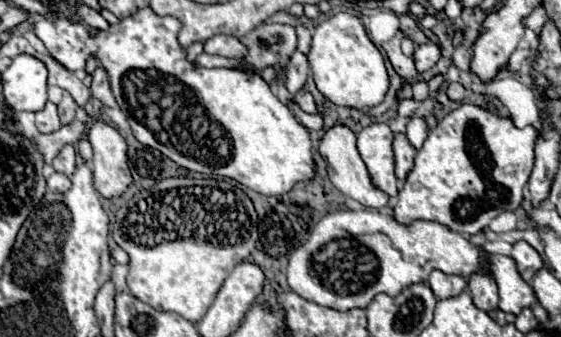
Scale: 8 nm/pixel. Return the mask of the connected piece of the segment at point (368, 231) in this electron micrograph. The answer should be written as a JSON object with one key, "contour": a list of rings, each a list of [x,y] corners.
{"contour":[[[365,208],[335,210],[323,216],[309,240],[289,256],[287,282],[293,292],[319,306],[341,312],[353,308],[363,310],[381,292],[397,296],[413,284],[427,282],[433,270],[469,276],[479,270],[481,256],[491,264],[491,274],[499,286],[499,308],[503,312],[519,314],[525,306],[537,302],[531,286],[519,276],[513,258],[487,254],[483,248],[473,246],[467,238],[437,222],[415,222],[411,226],[403,226],[395,222],[393,216]]]}

